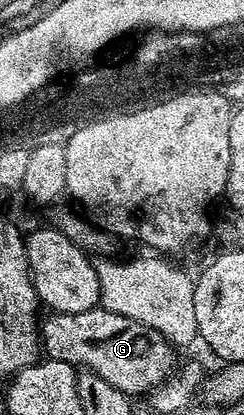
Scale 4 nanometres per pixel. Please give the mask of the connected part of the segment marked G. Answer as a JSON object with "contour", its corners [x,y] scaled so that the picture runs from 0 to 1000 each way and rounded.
{"contour":[[[426,740],[344,747],[328,757],[205,757],[164,781],[164,829],[213,867],[283,867],[385,894],[475,940],[520,949],[602,947],[648,933],[717,894],[717,831],[602,781]]]}

